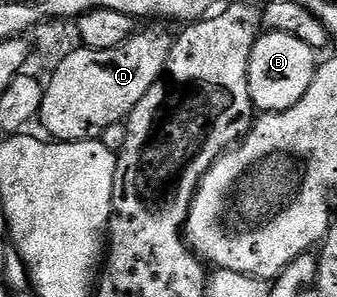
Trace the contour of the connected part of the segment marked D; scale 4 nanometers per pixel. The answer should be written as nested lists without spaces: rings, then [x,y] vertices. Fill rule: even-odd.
[[[149,28],[146,32],[134,31],[127,42],[111,50],[74,47],[73,52],[52,69],[50,76],[53,77],[45,84],[39,124],[57,142],[98,139],[107,126],[115,126],[128,118],[139,98],[165,73],[173,41],[167,29]]]

